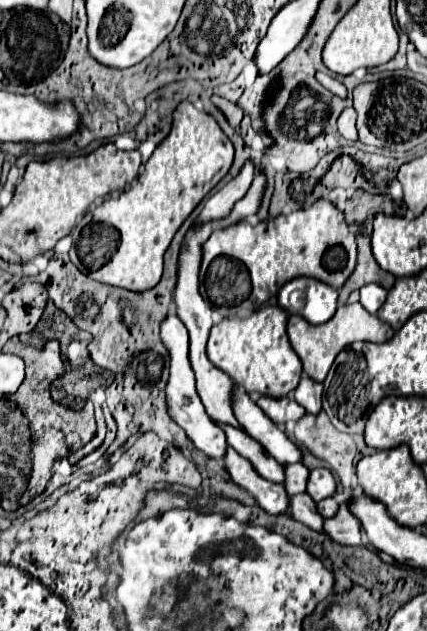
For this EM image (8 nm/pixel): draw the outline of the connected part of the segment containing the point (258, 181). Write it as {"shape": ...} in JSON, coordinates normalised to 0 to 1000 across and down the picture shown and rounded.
{"shape":[[[602,277],[593,284],[593,293],[583,296],[578,309],[550,322],[541,341],[532,347],[522,347],[513,353],[513,360],[532,360],[550,350],[564,350],[564,347],[578,347],[583,341],[597,341],[602,331],[607,331],[607,322],[611,322],[611,312],[616,312],[616,303],[621,303],[621,281],[616,277]]]}

